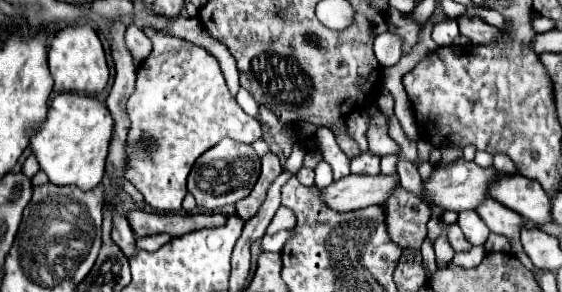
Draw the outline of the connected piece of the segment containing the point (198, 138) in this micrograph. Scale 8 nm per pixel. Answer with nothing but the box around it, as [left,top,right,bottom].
[126,27,262,213]

